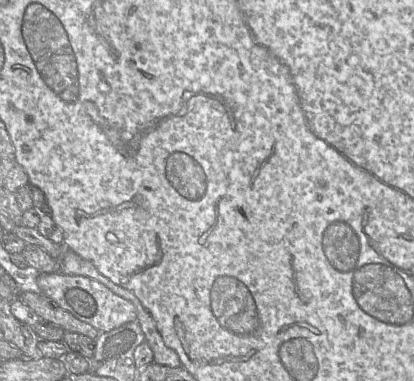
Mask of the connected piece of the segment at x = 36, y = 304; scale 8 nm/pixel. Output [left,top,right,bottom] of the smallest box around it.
[16,292,100,341]

